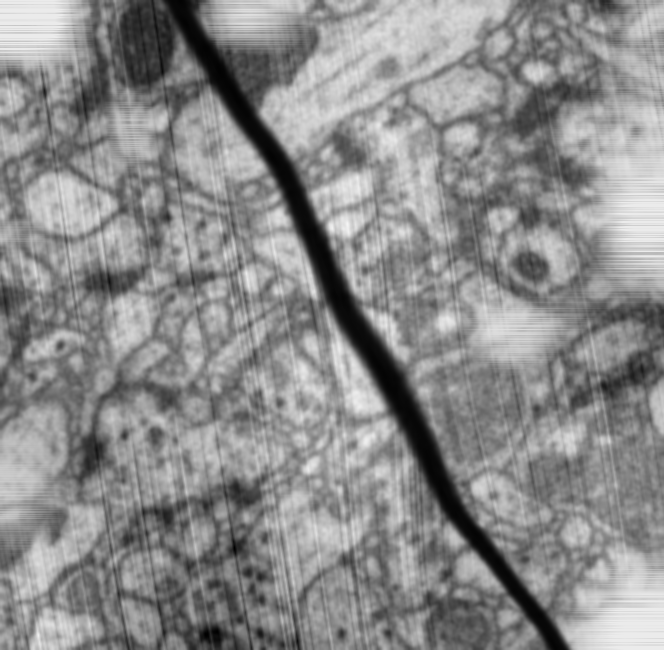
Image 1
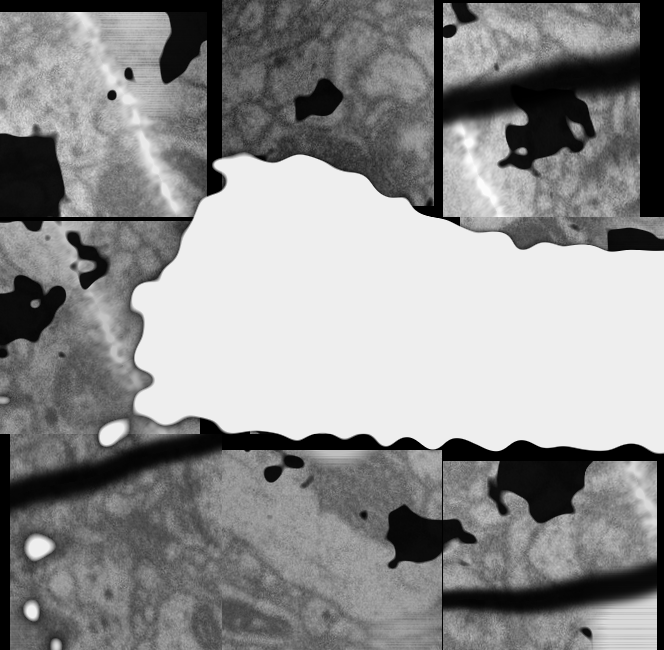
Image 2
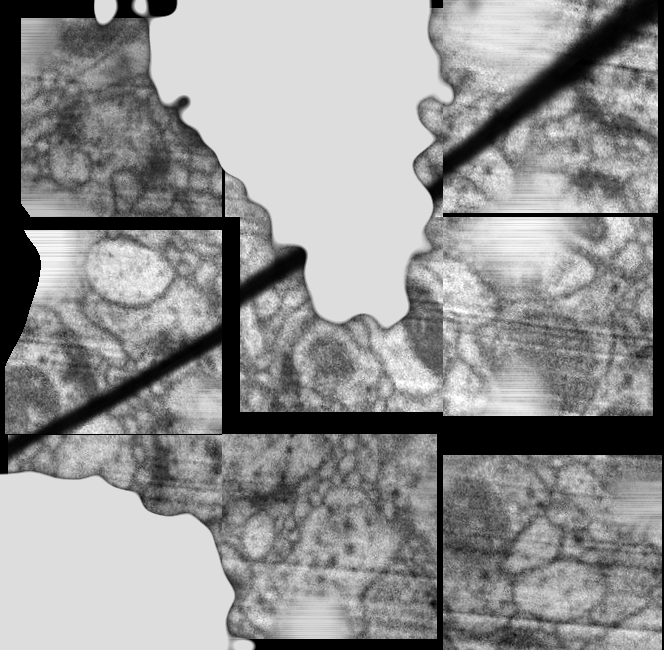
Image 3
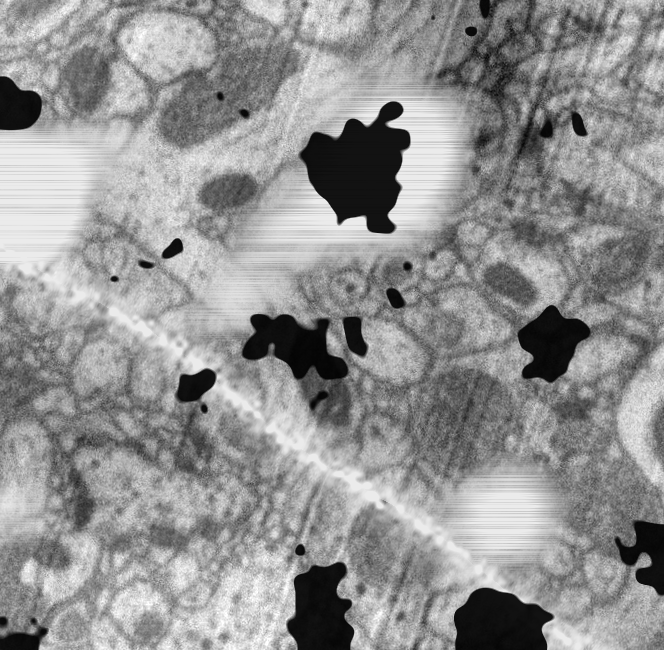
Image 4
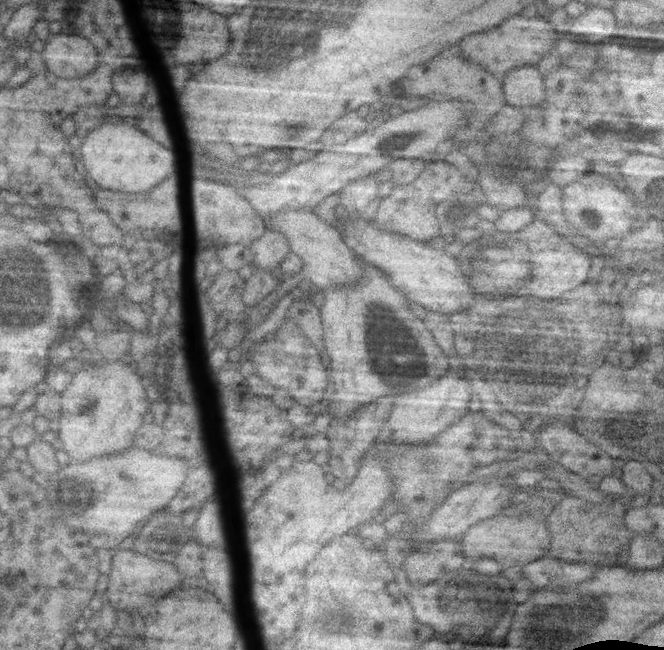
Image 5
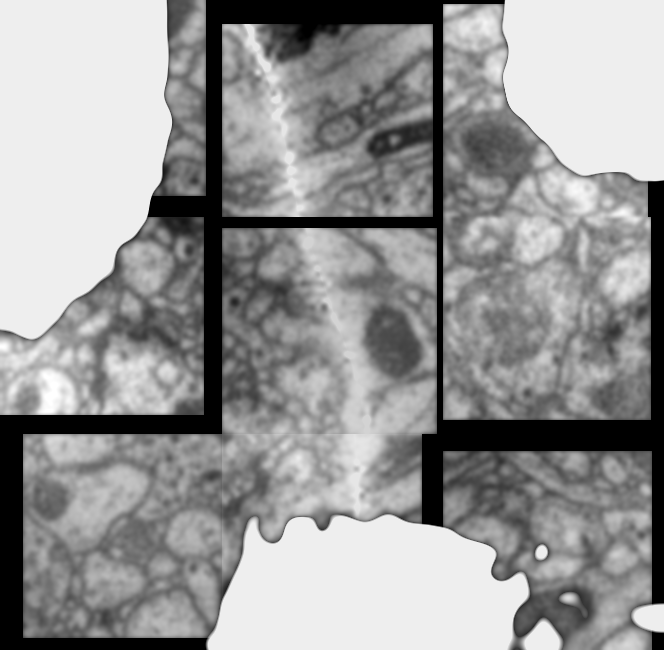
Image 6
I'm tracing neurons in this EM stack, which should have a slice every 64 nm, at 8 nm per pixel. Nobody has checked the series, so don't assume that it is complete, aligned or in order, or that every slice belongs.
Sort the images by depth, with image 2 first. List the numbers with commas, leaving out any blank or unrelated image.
2, 6, 5, 1, 3, 4

